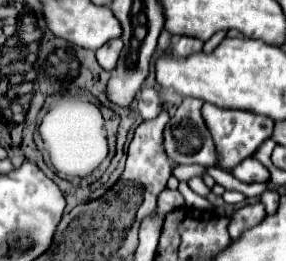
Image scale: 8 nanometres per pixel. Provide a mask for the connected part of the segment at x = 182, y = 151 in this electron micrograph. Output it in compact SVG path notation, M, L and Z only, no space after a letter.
M187 97L165 127L167 155L179 165L217 165L217 147L201 115L201 99Z

